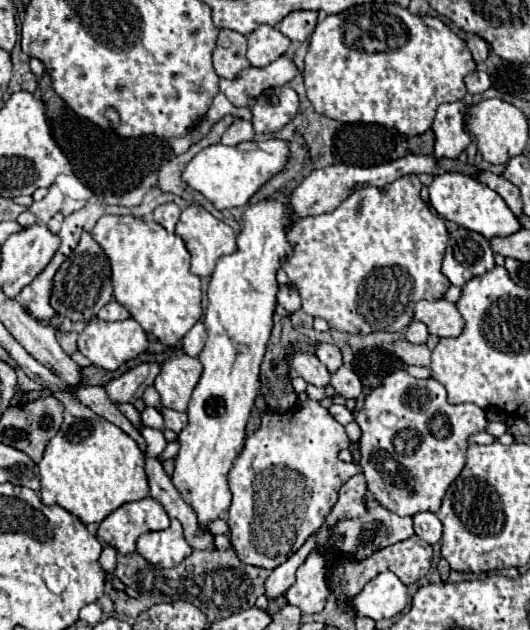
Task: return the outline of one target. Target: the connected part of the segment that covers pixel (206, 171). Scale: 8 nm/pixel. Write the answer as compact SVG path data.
M279 138L247 140L237 146L215 144L203 148L185 168L183 182L201 192L217 210L245 206L251 196L275 174L279 174L289 160L289 144Z

